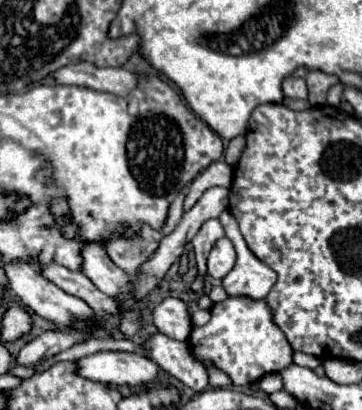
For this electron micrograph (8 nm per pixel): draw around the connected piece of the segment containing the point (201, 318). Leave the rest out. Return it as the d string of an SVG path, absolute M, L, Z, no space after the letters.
M190 301L188 303L188 311L190 311L190 319L192 319L192 325L200 327L200 325L206 325L210 321L210 311L204 311L198 307L196 301Z

